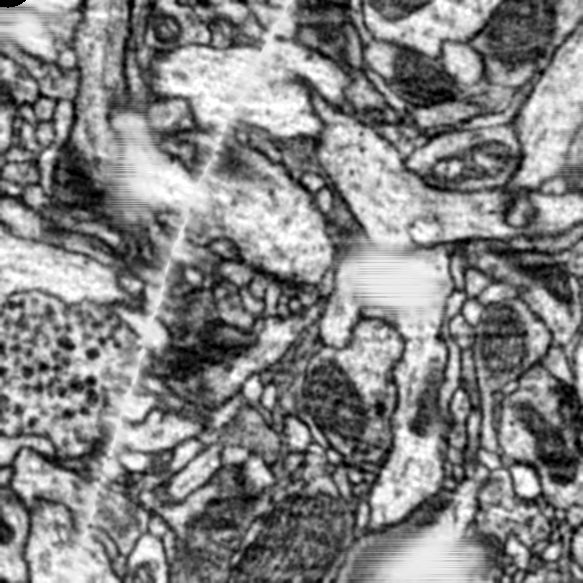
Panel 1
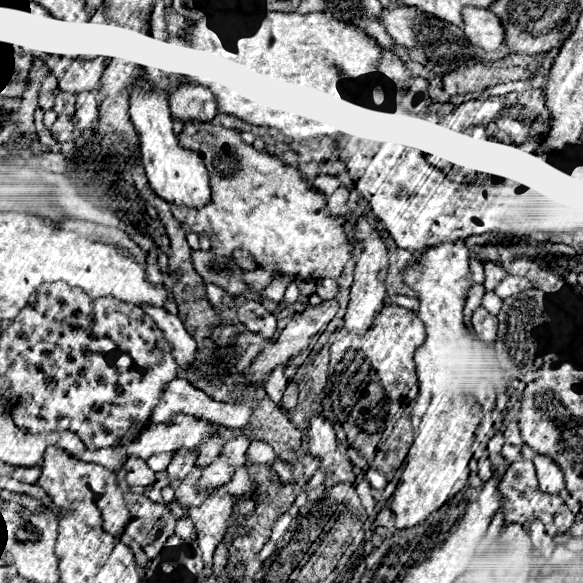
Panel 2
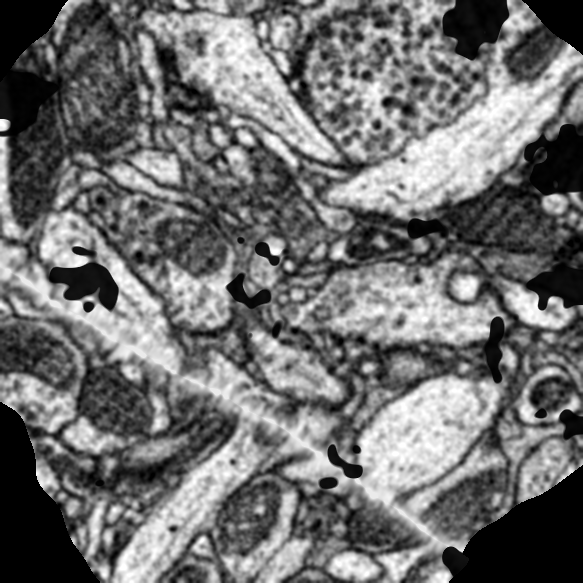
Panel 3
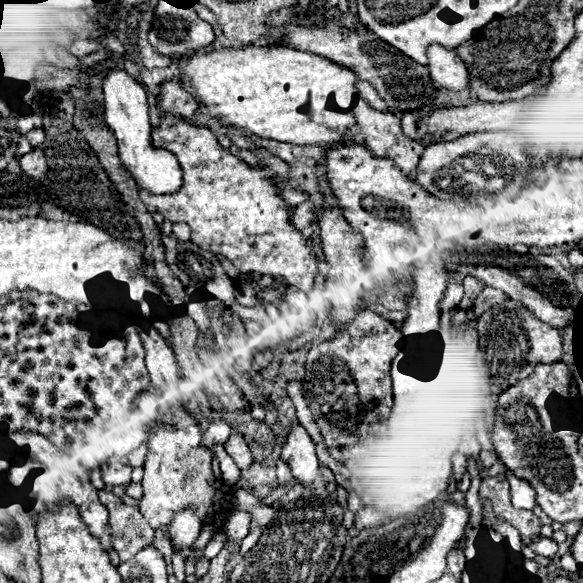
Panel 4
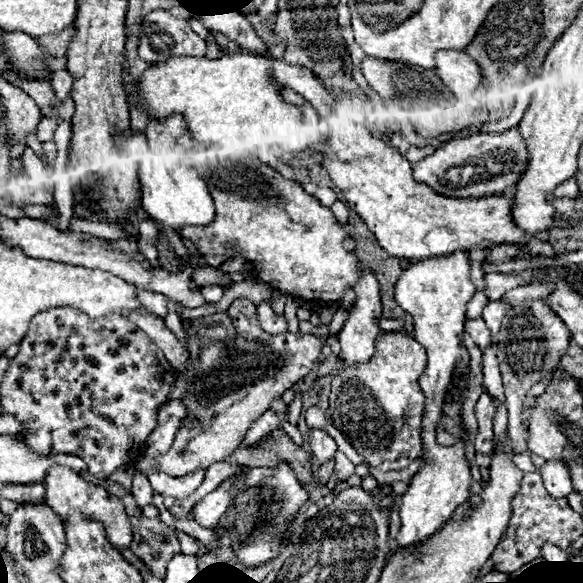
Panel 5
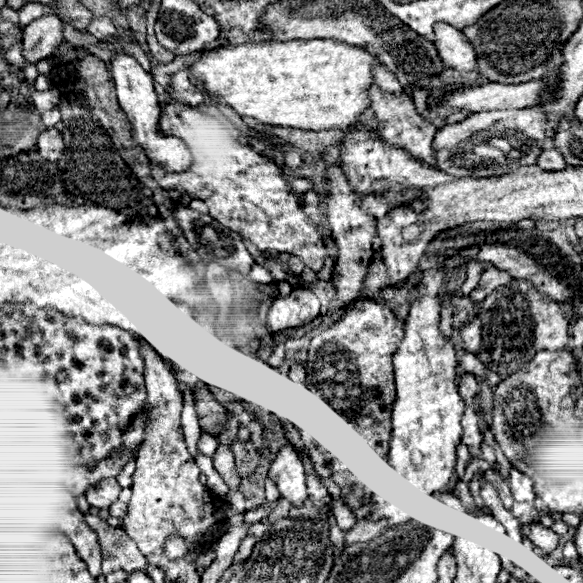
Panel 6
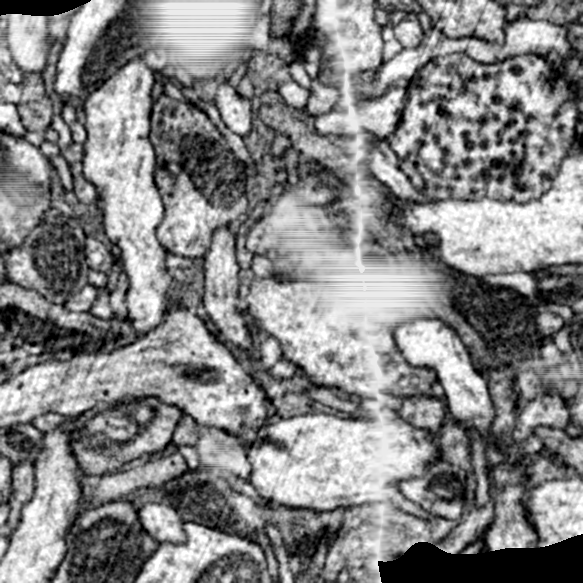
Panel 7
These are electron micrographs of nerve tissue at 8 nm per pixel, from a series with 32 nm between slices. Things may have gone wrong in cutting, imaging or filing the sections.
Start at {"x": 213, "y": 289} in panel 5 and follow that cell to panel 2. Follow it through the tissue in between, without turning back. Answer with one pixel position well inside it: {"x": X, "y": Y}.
{"x": 215, "y": 294}

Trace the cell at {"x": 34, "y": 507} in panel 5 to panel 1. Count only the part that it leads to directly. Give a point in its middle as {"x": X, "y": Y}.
{"x": 1, "y": 529}

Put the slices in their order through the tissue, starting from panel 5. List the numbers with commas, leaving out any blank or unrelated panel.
5, 1, 2, 7, 4, 6, 3

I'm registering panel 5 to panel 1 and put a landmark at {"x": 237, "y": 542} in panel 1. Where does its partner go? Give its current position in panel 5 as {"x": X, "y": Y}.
{"x": 271, "y": 560}

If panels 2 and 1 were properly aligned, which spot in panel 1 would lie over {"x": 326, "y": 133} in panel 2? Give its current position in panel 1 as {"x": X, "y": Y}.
{"x": 309, "y": 133}

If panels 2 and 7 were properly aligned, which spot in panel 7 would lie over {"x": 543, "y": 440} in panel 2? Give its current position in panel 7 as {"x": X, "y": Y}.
{"x": 19, "y": 154}

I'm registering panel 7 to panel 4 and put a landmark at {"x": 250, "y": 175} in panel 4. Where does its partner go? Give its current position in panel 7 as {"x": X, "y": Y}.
{"x": 334, "y": 377}

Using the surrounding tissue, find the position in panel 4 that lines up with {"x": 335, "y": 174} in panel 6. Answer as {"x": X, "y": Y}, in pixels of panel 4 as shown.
{"x": 325, "y": 188}

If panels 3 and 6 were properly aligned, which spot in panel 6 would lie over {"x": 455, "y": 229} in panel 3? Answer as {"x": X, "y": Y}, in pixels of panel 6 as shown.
{"x": 140, "y": 196}

